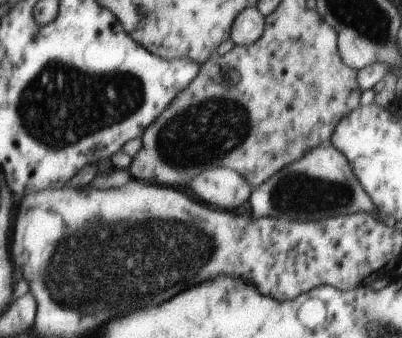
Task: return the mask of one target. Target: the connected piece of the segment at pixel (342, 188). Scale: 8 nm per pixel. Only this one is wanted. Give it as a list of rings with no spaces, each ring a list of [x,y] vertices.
[[[331,143],[316,145],[300,161],[285,166],[281,174],[273,174],[263,185],[252,189],[249,197],[251,212],[255,218],[277,216],[285,220],[297,218],[301,221],[316,221],[356,212],[374,214],[377,206],[360,181],[357,182],[355,171],[351,168],[348,158]]]

